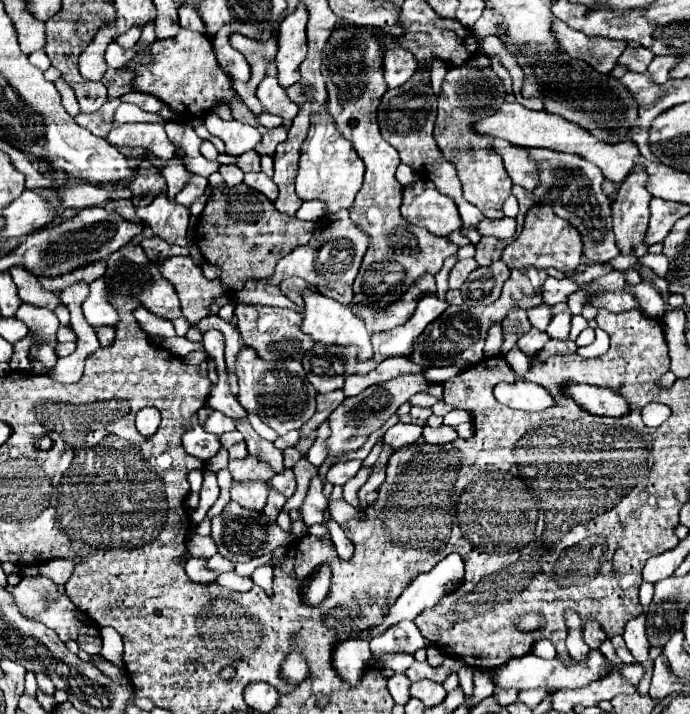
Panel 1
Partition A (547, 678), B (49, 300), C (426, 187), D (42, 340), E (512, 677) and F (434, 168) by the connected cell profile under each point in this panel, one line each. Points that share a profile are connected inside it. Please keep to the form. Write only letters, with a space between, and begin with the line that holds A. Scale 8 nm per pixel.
A E
B
C
D
F

